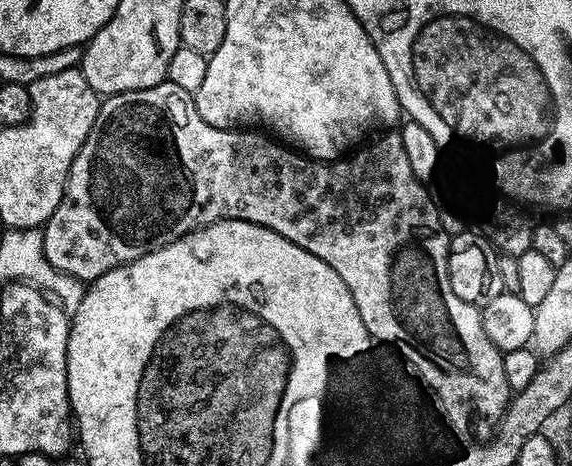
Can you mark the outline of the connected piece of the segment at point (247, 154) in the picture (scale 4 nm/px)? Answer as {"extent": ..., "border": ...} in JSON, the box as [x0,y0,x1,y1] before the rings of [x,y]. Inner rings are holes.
{"extent":[43,81,511,445],"border":[[[168,81],[155,85],[151,89],[119,91],[116,95],[110,95],[102,102],[99,113],[95,117],[95,125],[91,125],[91,133],[87,133],[87,141],[83,141],[83,145],[71,165],[69,176],[65,182],[65,192],[55,213],[43,225],[45,258],[57,273],[69,274],[88,285],[93,280],[103,277],[103,273],[124,263],[135,261],[155,249],[163,249],[163,245],[175,241],[195,229],[218,223],[220,219],[238,219],[239,221],[251,221],[255,225],[263,225],[267,229],[287,237],[287,241],[295,241],[295,245],[307,249],[307,253],[315,253],[315,257],[327,261],[327,265],[331,265],[331,269],[335,269],[335,273],[339,273],[339,277],[343,277],[347,289],[351,289],[351,297],[355,297],[359,317],[363,317],[363,325],[367,325],[369,338],[378,344],[386,343],[387,346],[394,347],[417,370],[416,378],[422,384],[425,382],[437,394],[437,399],[441,402],[442,412],[440,411],[440,414],[458,440],[469,439],[465,441],[473,445],[488,442],[493,438],[498,425],[501,424],[501,419],[509,407],[511,398],[511,392],[507,385],[507,373],[503,373],[503,355],[492,343],[484,329],[482,308],[478,304],[463,301],[463,297],[457,296],[455,289],[451,289],[451,277],[447,273],[447,253],[451,235],[445,230],[442,208],[437,208],[432,193],[425,188],[428,186],[422,179],[415,177],[415,172],[411,169],[410,162],[407,161],[407,153],[403,150],[400,134],[378,134],[372,142],[365,145],[370,145],[370,147],[362,146],[360,149],[354,150],[348,157],[332,161],[311,159],[308,155],[300,154],[288,146],[280,147],[280,145],[285,146],[276,138],[257,129],[219,129],[207,125],[207,121],[203,121],[203,117],[199,117],[194,92],[179,89],[179,85]]]}

